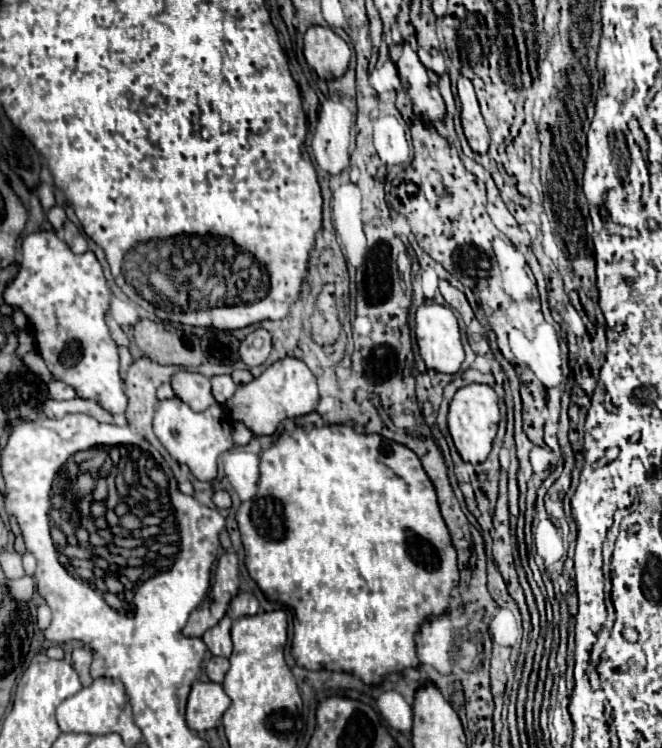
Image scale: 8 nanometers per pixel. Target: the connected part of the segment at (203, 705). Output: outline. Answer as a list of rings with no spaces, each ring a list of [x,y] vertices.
[[[194,682],[188,708],[186,708],[186,724],[194,732],[210,730],[218,724],[222,714],[228,710],[230,698],[216,682]]]

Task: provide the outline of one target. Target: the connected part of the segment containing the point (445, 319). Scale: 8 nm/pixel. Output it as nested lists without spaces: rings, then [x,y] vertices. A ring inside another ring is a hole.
[[[424,304],[416,312],[416,342],[422,360],[428,368],[444,374],[456,374],[460,370],[460,364],[464,362],[464,350],[460,342],[460,330],[458,320],[452,314],[448,306],[442,304]]]

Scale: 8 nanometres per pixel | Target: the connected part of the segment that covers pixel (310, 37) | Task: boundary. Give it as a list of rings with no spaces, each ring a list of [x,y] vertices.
[[[310,26],[304,34],[304,56],[320,78],[334,80],[346,72],[350,48],[332,28]]]

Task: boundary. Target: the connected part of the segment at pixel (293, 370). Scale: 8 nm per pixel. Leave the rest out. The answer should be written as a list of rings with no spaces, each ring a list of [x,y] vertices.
[[[282,358],[268,366],[258,378],[238,386],[234,396],[226,402],[232,420],[242,420],[254,434],[272,434],[284,418],[304,416],[318,406],[318,384],[310,368],[298,358]]]

